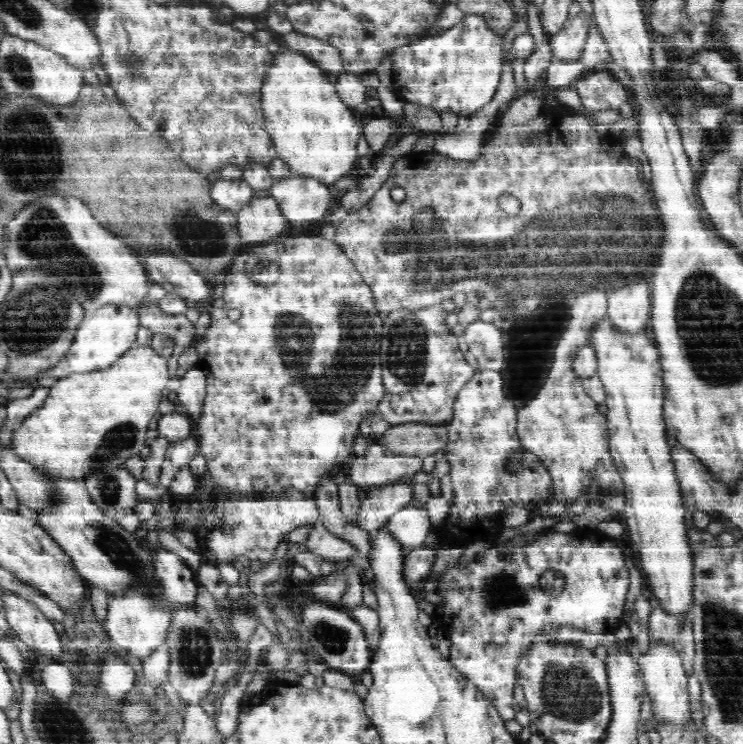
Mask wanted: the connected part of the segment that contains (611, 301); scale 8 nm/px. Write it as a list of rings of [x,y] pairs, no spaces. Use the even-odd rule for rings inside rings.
[[[642,280],[608,294],[607,314],[620,331],[642,332],[650,320],[650,290]]]

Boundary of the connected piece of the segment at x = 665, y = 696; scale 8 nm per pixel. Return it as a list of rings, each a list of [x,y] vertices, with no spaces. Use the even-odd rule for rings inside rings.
[[[650,638],[650,650],[645,655],[637,654],[636,659],[643,672],[643,682],[651,700],[652,714],[663,715],[672,725],[685,725],[691,719],[688,679],[674,644],[664,644],[664,640],[660,638]]]

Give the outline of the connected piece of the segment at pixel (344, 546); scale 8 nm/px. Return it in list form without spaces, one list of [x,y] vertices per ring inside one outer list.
[[[319,520],[312,526],[307,541],[308,550],[316,553],[318,557],[326,558],[328,561],[346,561],[356,556],[357,548],[350,542],[345,542],[332,532],[326,530]]]

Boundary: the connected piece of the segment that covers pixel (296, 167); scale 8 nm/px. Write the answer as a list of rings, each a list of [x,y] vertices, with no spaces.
[[[282,49],[275,54],[275,61],[267,70],[267,80],[261,90],[261,107],[265,116],[265,129],[275,147],[281,161],[288,164],[292,173],[316,178],[316,180],[330,185],[346,176],[356,160],[358,140],[362,133],[362,125],[354,118],[350,107],[343,102],[336,93],[334,82],[324,76],[324,70],[308,59],[305,55],[292,50]]]

